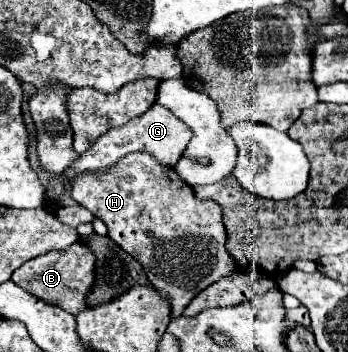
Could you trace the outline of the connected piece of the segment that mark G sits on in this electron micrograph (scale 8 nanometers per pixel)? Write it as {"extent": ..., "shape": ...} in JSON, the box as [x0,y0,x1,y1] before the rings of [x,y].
{"extent":[45,103,193,203],"shape":[[[153,103],[143,115],[131,119],[129,123],[121,125],[121,127],[113,127],[107,133],[103,133],[85,153],[81,153],[59,177],[51,177],[45,185],[45,203],[57,203],[61,195],[65,195],[67,185],[71,185],[71,181],[75,181],[77,175],[87,175],[87,173],[97,173],[97,171],[107,171],[111,167],[115,167],[115,163],[129,155],[129,153],[149,153],[151,157],[155,157],[157,163],[173,167],[177,163],[177,159],[181,157],[181,153],[185,151],[187,143],[191,141],[193,131],[187,127],[187,123],[181,123],[179,117],[175,117],[171,111],[167,111],[163,105]]]}

